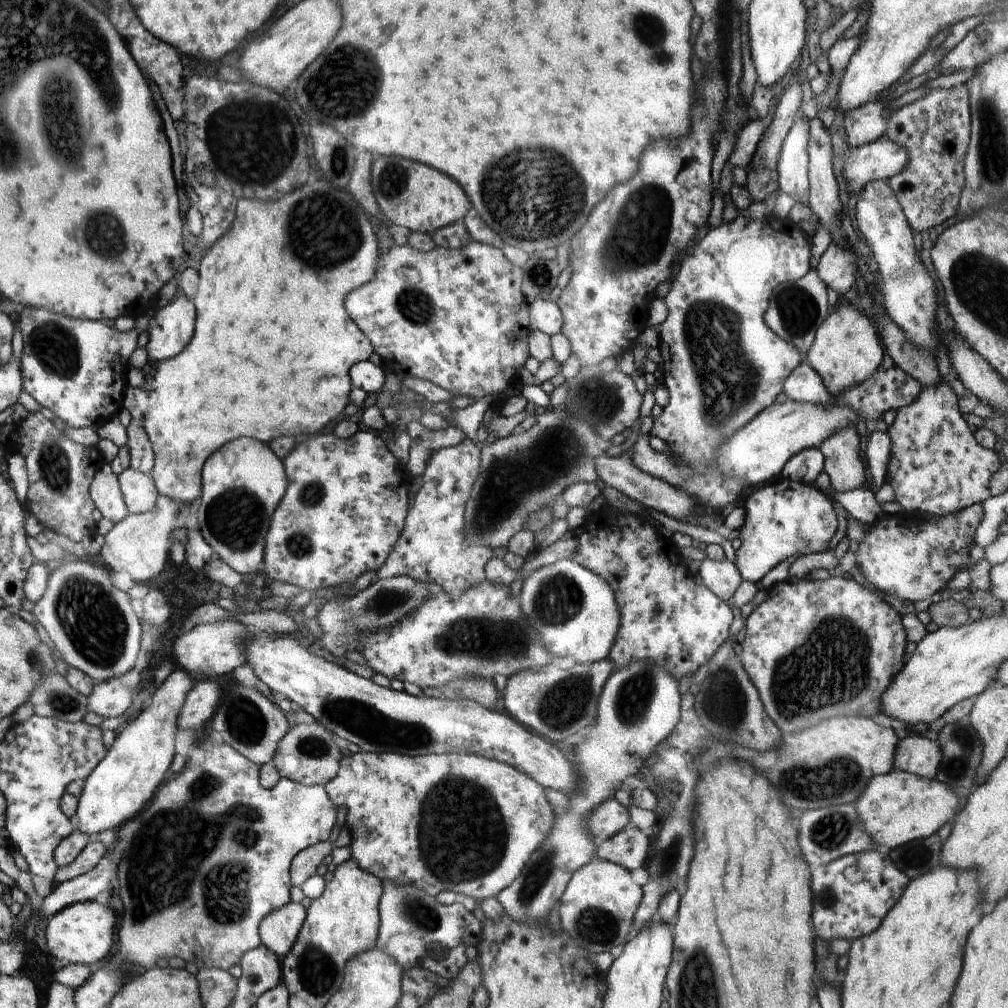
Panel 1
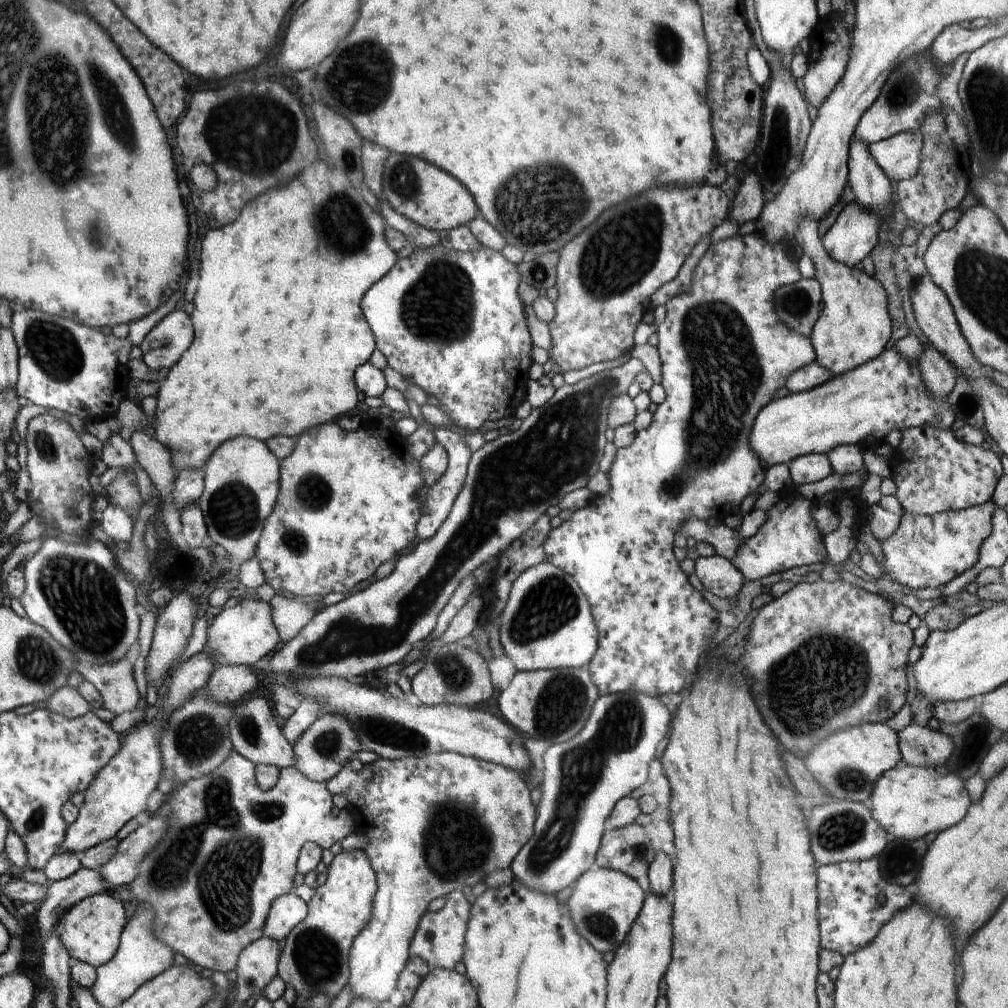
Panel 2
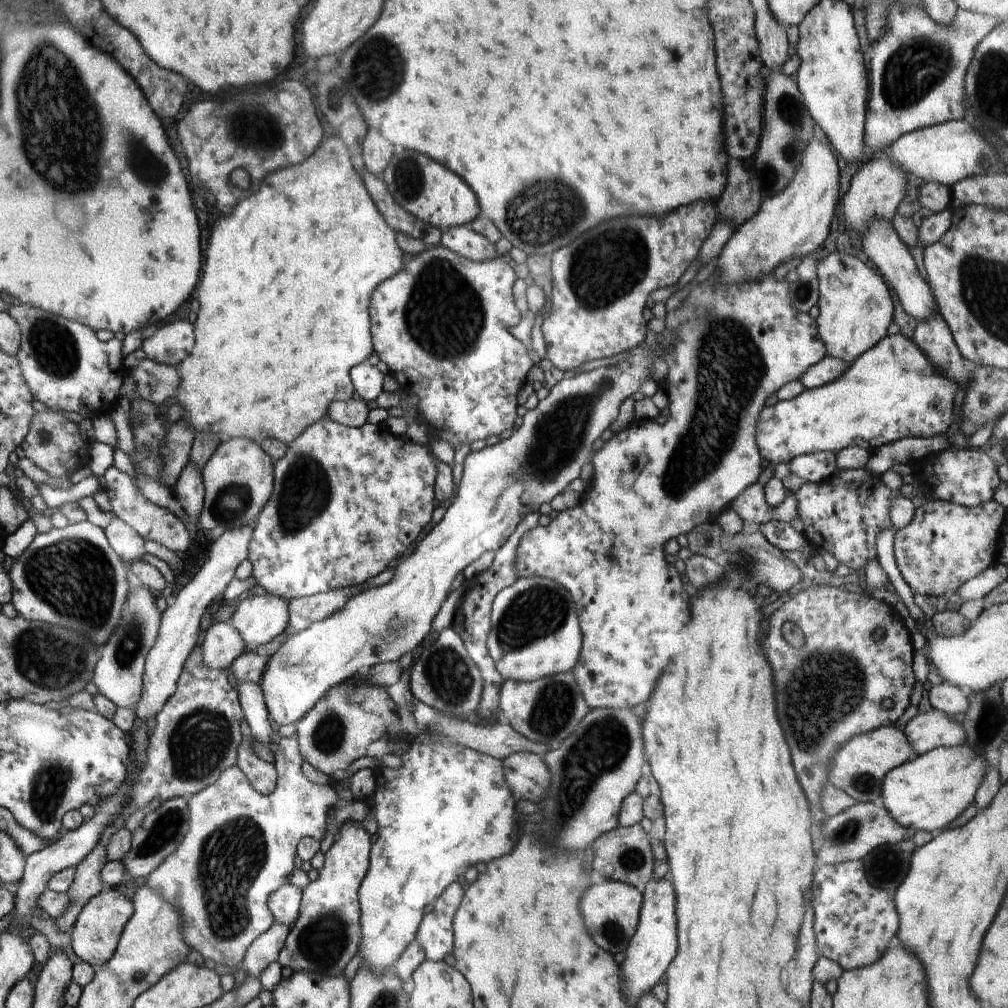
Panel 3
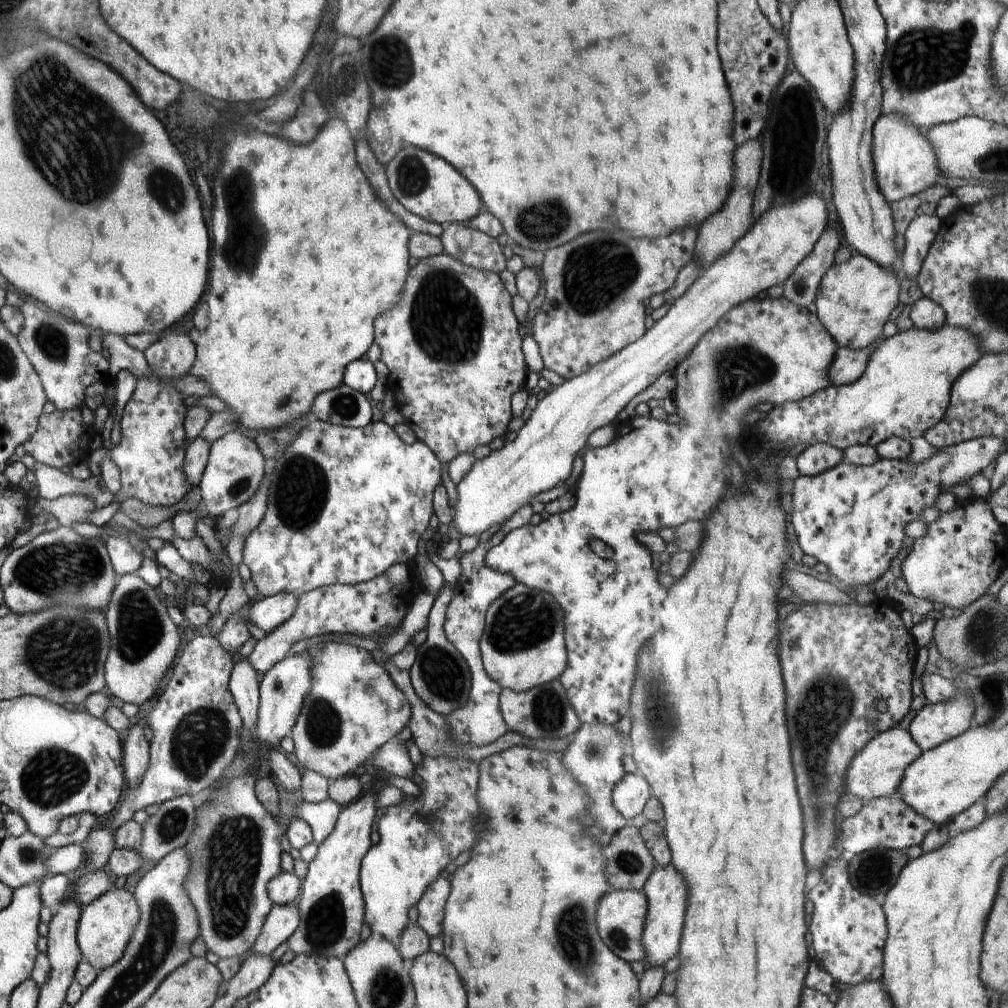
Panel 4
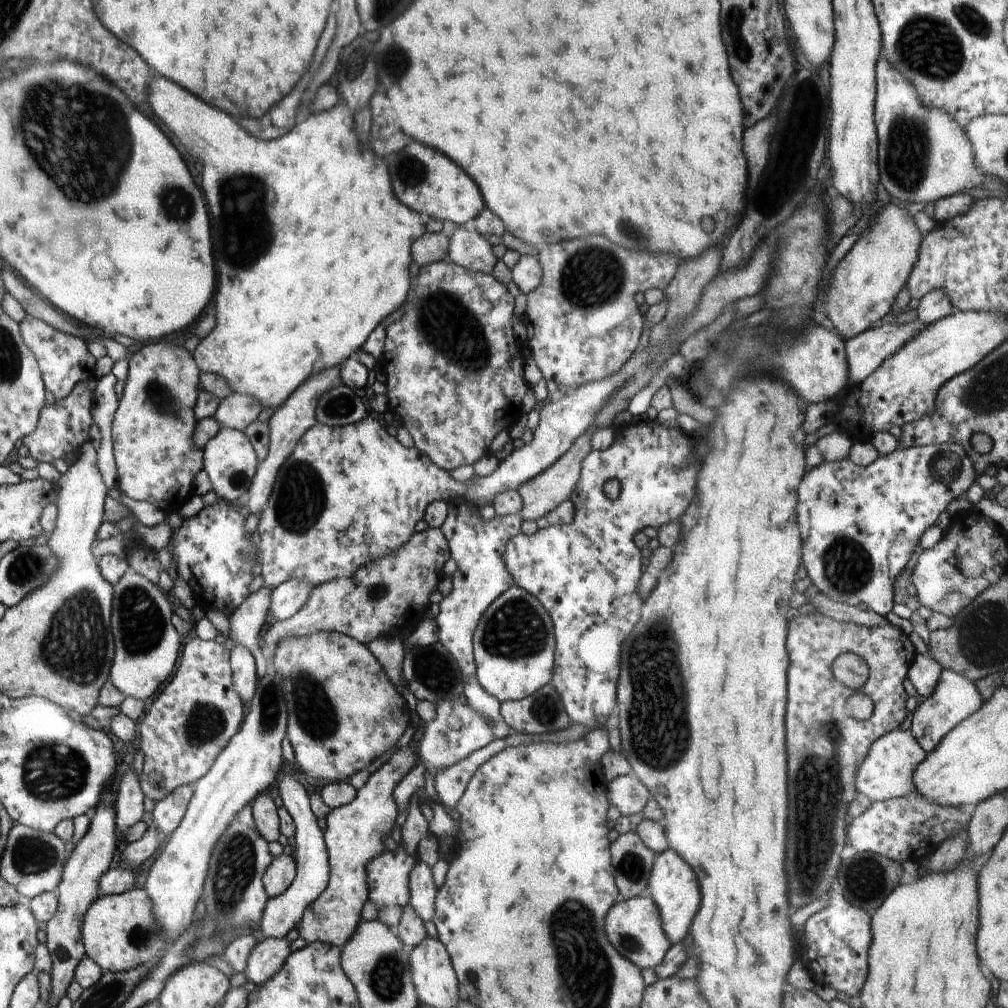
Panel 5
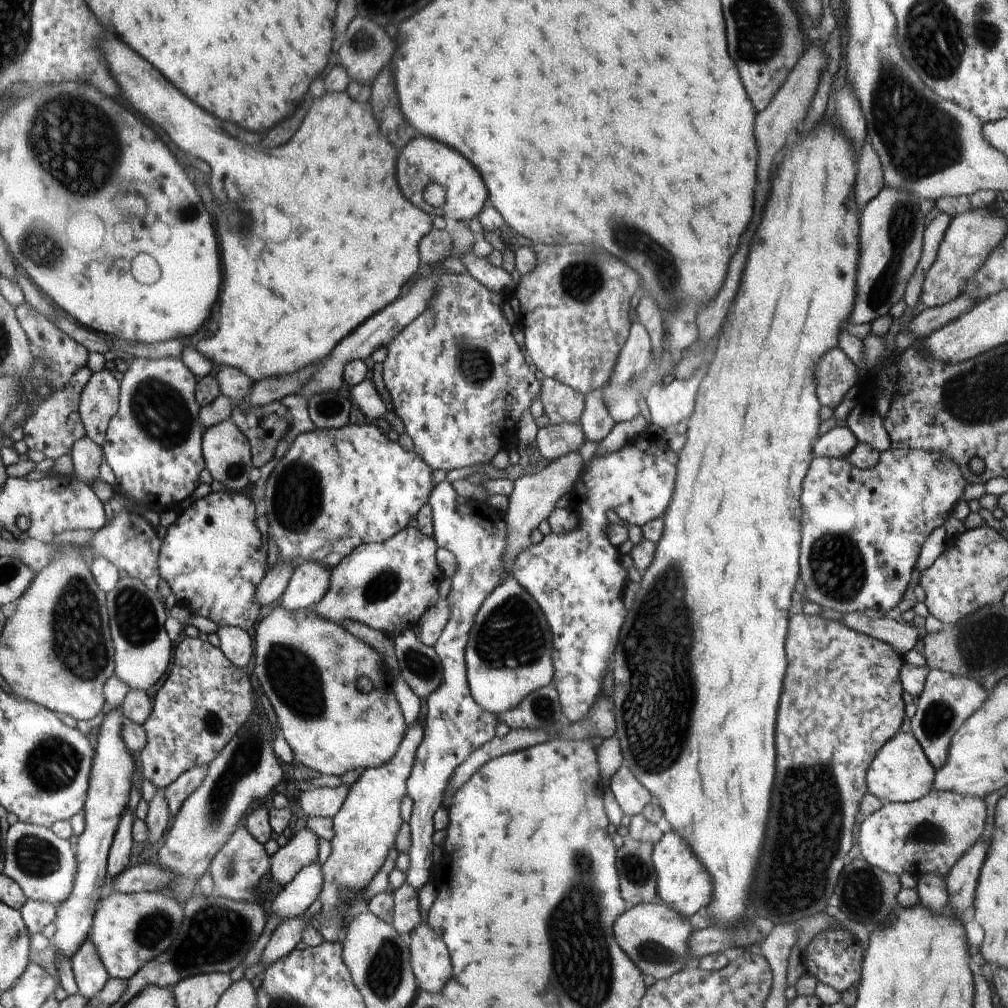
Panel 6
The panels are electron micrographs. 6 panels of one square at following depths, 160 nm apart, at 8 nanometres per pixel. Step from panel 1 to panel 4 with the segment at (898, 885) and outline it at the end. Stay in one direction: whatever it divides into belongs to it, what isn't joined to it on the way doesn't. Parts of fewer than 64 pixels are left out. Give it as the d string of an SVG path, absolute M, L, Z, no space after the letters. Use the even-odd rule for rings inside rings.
M844 863L822 870L822 882L808 892L812 900L810 936L816 960L833 977L838 987L854 986L880 980L882 976L882 946L886 940L886 919L882 905L874 898L863 895L848 882L842 870Z

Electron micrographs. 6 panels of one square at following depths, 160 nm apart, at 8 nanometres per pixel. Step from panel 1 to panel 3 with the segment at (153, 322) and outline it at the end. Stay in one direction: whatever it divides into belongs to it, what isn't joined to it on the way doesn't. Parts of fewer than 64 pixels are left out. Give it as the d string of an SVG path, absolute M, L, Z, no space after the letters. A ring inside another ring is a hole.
M182 320L164 324L151 336L144 337L141 348L146 358L177 368L194 348L192 326Z

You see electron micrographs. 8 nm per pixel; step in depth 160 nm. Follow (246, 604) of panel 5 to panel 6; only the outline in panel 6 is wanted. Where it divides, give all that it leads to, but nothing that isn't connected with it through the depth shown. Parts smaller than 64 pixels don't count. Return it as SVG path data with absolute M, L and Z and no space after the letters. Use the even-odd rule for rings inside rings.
M282 561L274 563L257 586L253 602L258 603L261 608L272 602L278 602L288 586L293 570L290 563Z

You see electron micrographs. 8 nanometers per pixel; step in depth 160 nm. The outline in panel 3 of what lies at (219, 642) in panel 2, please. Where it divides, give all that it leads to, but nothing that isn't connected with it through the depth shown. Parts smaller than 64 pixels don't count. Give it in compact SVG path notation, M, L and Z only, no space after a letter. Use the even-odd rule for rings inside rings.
M246 595L229 622L240 633L245 650L256 651L286 632L288 601L276 595Z

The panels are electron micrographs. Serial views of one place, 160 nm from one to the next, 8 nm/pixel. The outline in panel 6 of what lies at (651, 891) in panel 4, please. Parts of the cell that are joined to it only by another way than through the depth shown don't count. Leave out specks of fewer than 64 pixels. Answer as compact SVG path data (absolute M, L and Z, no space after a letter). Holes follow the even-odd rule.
M672 830L663 833L663 837L653 845L651 859L657 872L657 896L668 903L683 917L690 918L698 909L712 900L712 878L700 860L692 854L686 841Z

